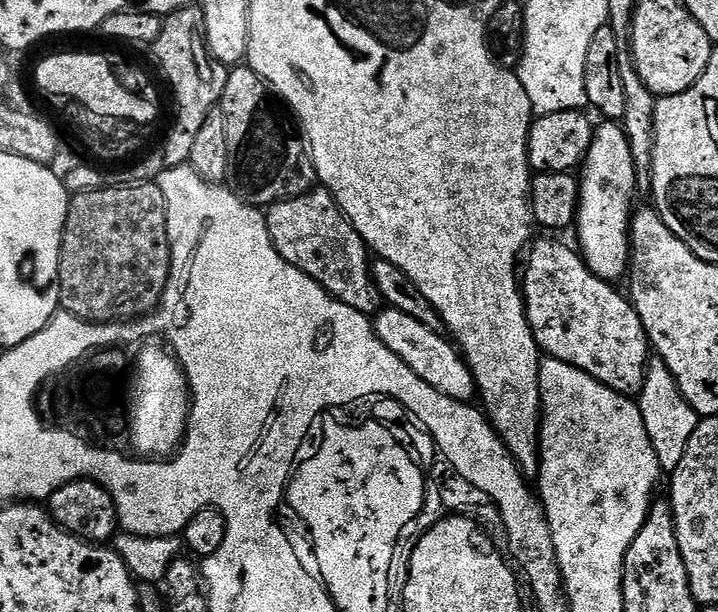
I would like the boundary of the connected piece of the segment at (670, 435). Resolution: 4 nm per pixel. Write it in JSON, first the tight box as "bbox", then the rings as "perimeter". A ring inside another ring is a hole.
{"bbox":[638,358,701,474],"perimeter":[[[659,358],[648,361],[648,369],[644,375],[644,385],[638,393],[638,403],[642,410],[642,422],[646,422],[646,434],[650,434],[650,442],[654,446],[654,454],[658,454],[658,462],[665,473],[670,474],[682,462],[682,454],[686,454],[686,446],[700,425],[701,417],[686,402],[680,393],[674,374]]]}

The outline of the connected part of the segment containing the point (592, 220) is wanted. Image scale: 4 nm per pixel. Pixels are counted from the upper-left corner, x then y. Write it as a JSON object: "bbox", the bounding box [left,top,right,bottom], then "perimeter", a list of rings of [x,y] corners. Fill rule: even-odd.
{"bbox":[574,122,637,282],"perimeter":[[[604,122],[593,131],[588,145],[588,153],[584,156],[579,169],[578,183],[580,185],[580,200],[574,221],[574,233],[580,239],[579,251],[584,257],[584,263],[598,278],[609,282],[623,281],[628,270],[630,259],[630,221],[634,211],[632,195],[637,195],[636,167],[630,150],[630,142],[626,138],[623,127],[616,122]]]}

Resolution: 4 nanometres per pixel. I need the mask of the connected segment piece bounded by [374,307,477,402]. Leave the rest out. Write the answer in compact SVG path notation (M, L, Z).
M390 307L375 313L374 329L376 337L391 352L398 354L398 358L402 358L402 362L406 362L406 366L410 366L410 370L414 370L414 374L422 378L422 382L434 386L438 394L465 402L471 401L477 395L476 383L472 380L468 365L451 339L422 326L418 318L410 318L410 314L402 314L402 310Z

